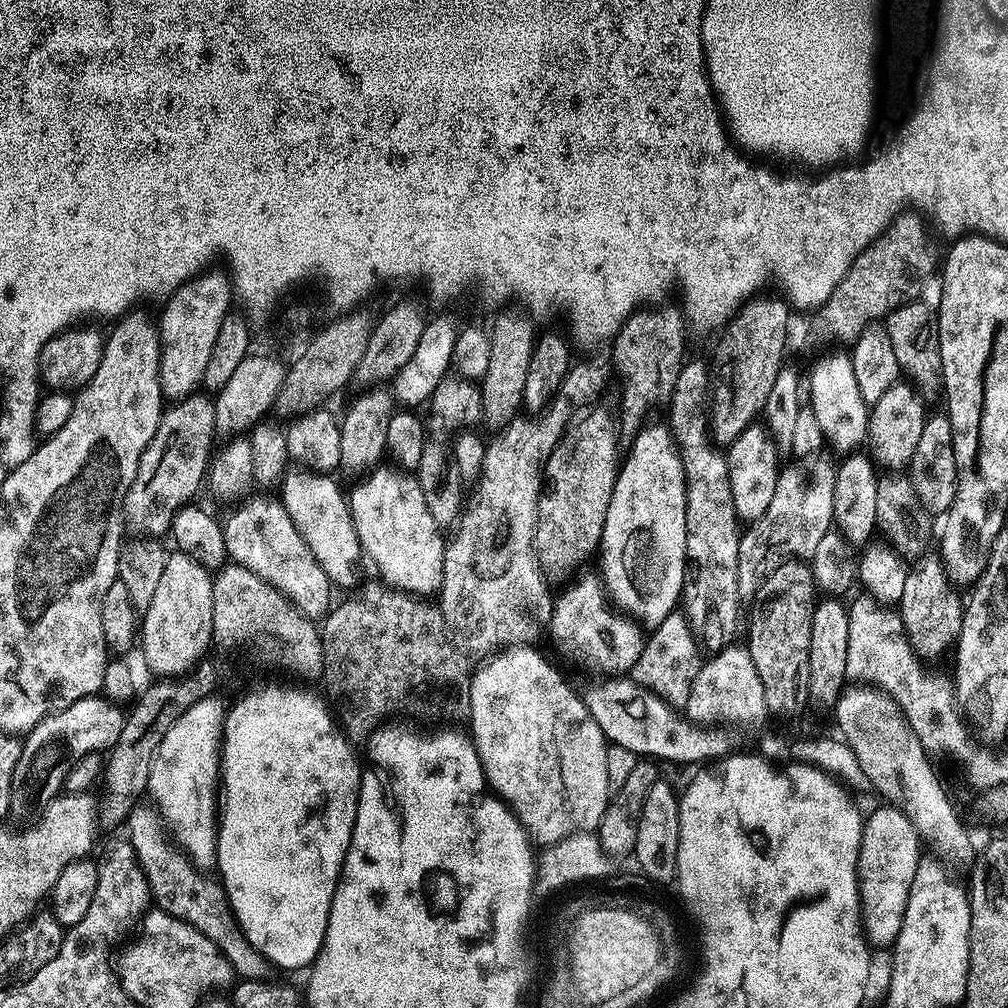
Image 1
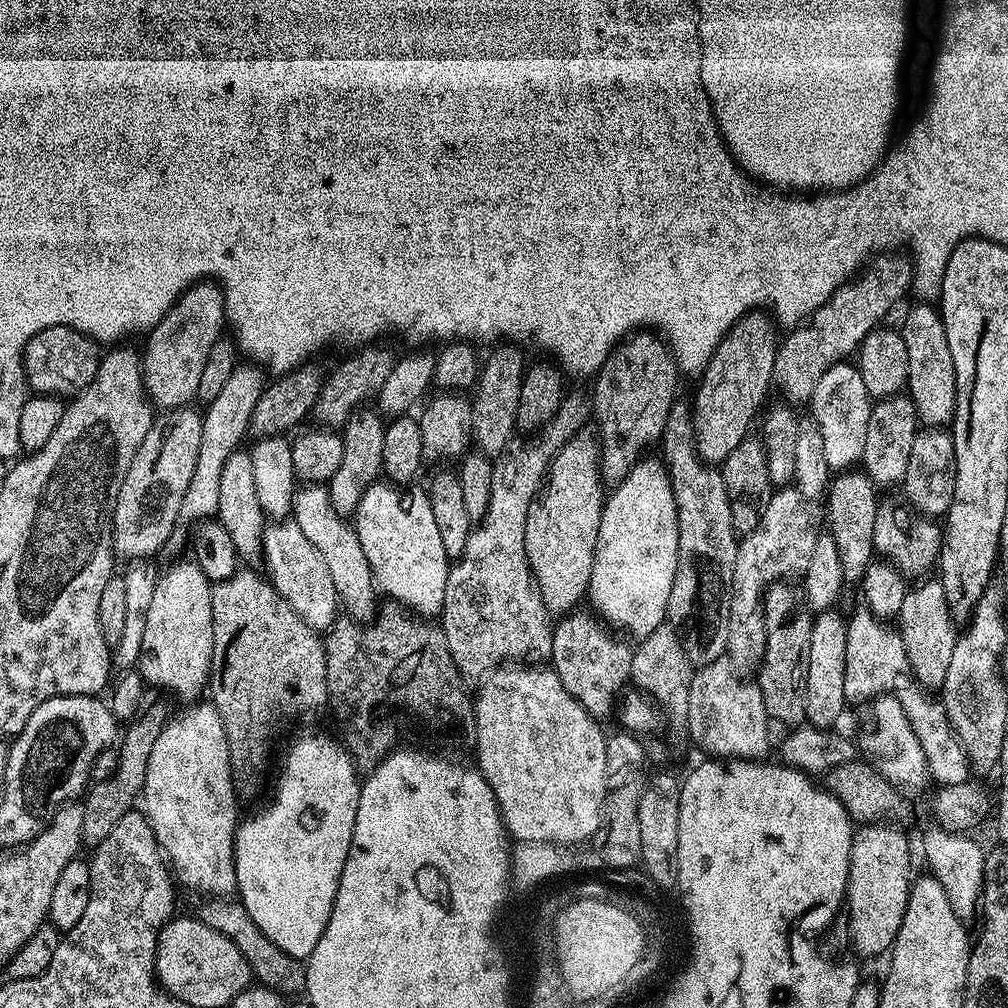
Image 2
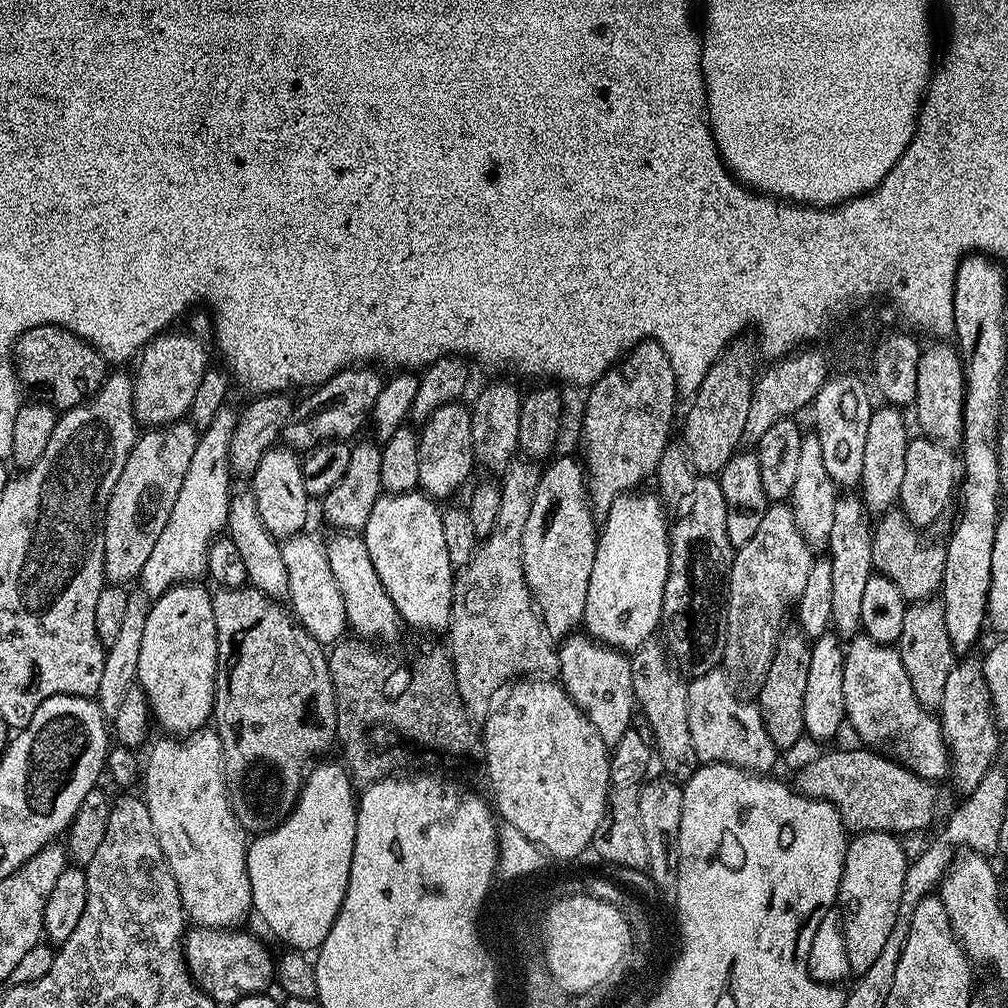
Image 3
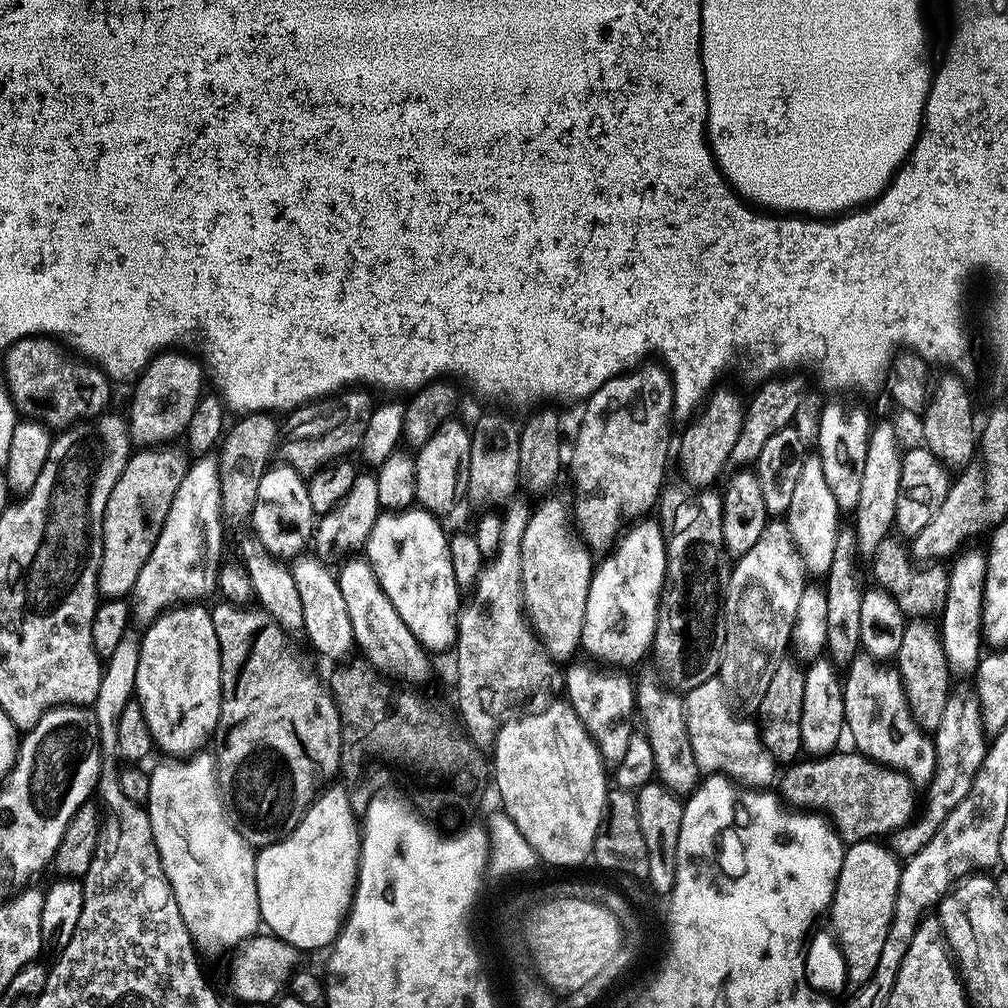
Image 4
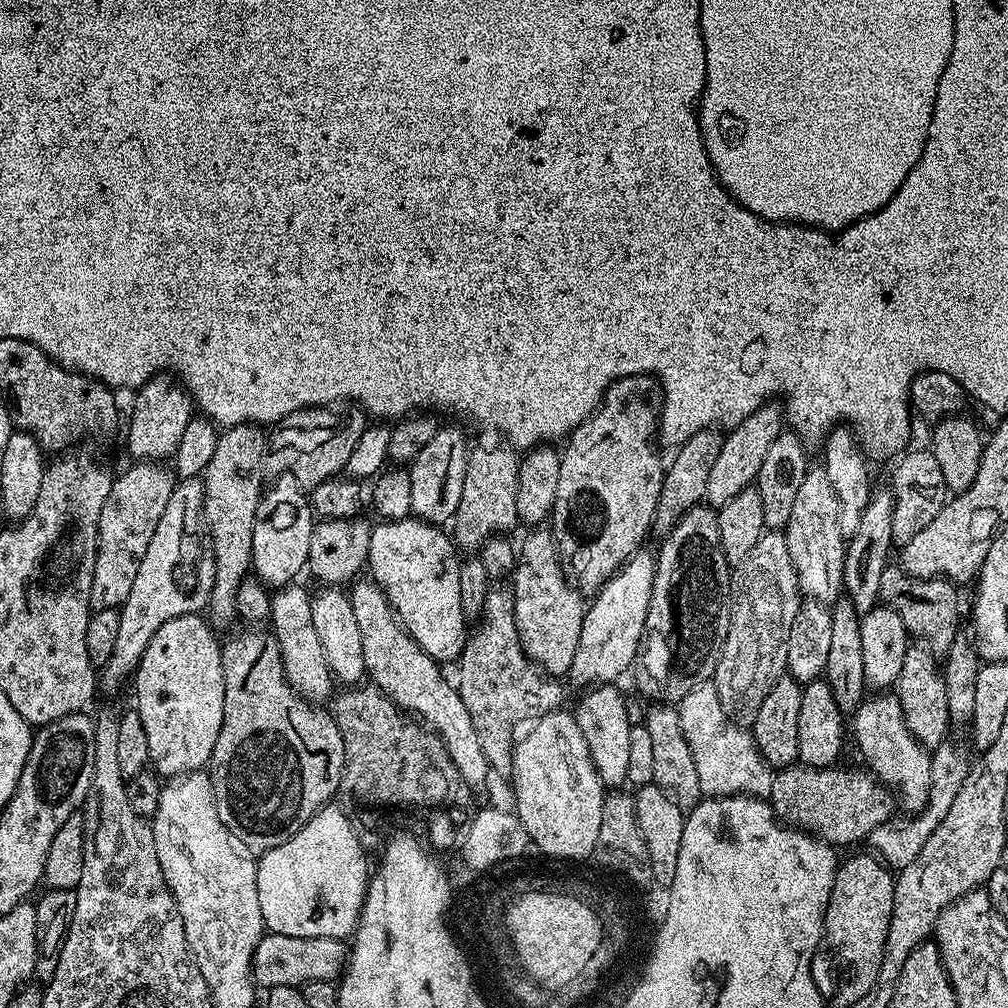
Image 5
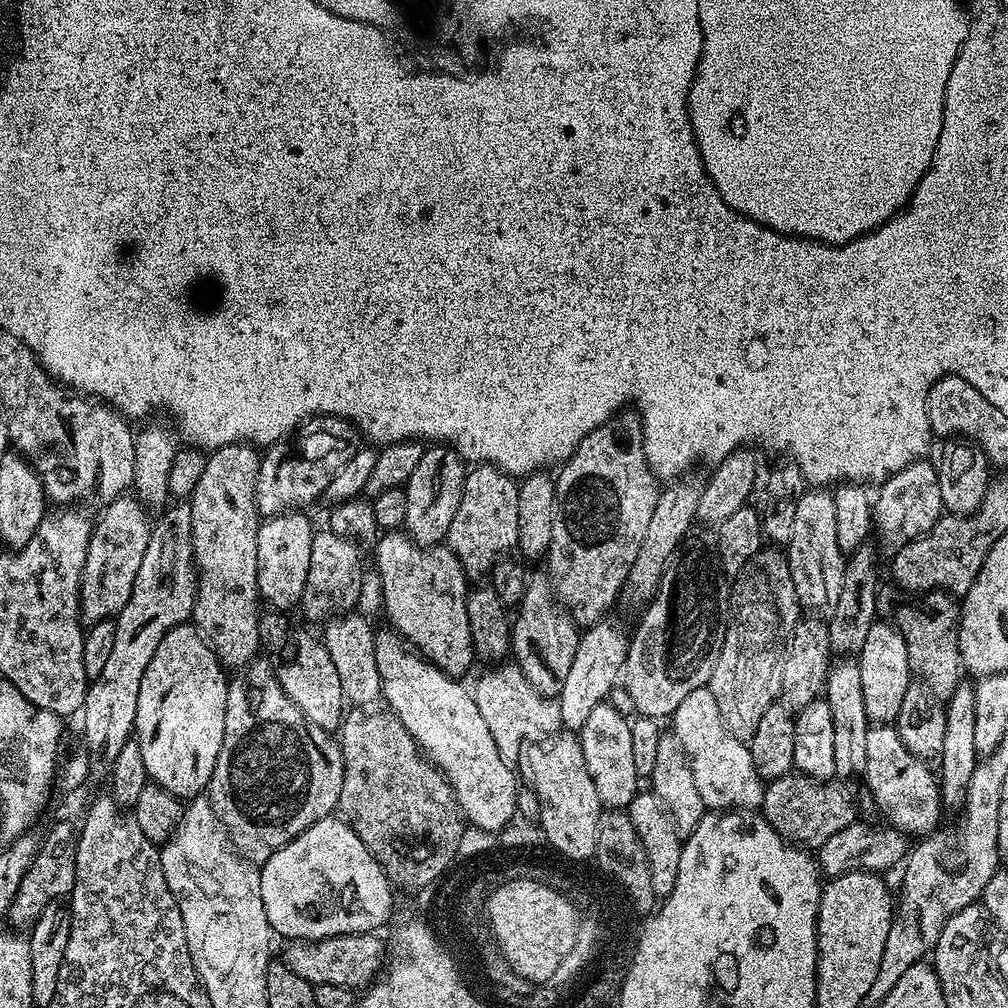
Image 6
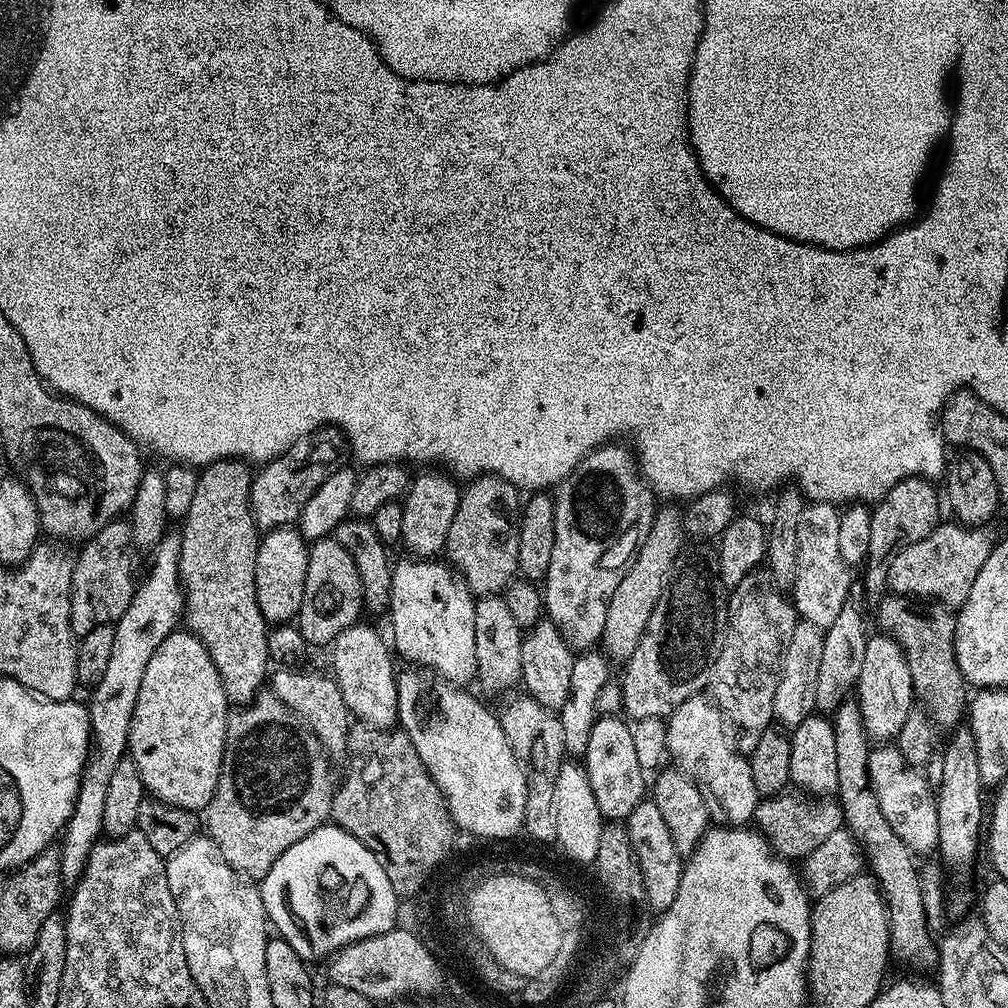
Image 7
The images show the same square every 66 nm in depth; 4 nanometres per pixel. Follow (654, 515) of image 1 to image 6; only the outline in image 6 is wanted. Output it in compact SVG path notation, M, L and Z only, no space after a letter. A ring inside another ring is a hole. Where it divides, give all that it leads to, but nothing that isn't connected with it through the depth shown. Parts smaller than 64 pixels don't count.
M612 618L599 620L590 628L583 629L578 650L574 654L574 663L566 677L566 683L558 697L560 702L560 723L569 733L579 733L582 722L586 722L590 710L594 706L605 703L612 692L612 687L617 687L621 679L624 663L628 657L628 642L630 636L623 632Z

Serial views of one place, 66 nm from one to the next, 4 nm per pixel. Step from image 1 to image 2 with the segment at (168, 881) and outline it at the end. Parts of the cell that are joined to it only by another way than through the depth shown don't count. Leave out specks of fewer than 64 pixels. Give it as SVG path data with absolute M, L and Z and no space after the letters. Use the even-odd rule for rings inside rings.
M208 898L203 902L205 904L198 912L199 920L206 926L218 930L218 934L226 934L226 938L230 938L230 942L234 942L234 946L238 946L238 950L242 950L242 954L250 962L253 975L259 983L285 994L304 992L306 982L304 964L283 952L278 946L274 946L274 942L270 942L266 938L266 934L262 934L262 930L258 930L258 926L254 926L254 918L248 916L248 911L245 910L243 904L232 898Z

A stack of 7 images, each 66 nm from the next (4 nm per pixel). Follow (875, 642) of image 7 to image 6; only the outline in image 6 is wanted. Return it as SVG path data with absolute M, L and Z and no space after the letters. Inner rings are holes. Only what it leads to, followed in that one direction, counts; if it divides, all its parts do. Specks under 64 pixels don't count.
M877 622L870 626L858 653L862 674L862 699L866 702L866 714L872 722L895 721L898 709L902 706L902 697L906 694L910 677L913 675L912 666L908 663L906 641L895 624L884 623Z

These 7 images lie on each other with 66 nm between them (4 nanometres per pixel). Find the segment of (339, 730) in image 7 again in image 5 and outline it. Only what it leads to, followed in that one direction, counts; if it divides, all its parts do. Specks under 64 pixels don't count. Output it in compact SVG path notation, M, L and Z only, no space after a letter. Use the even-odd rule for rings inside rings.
M293 582L286 588L273 591L272 615L270 628L276 637L284 673L290 686L297 694L313 705L323 705L323 700L331 701L334 696L332 684L334 677L332 668L328 665L326 650L322 648L322 641L318 638L318 630L314 630L314 614L312 613L312 596L304 588L299 588L299 583Z

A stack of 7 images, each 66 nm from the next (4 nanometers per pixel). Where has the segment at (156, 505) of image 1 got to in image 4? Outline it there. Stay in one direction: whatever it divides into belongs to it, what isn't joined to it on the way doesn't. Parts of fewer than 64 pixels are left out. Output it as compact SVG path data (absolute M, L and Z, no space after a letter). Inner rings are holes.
M172 446L133 451L122 474L118 474L118 482L114 482L114 490L110 490L110 498L106 498L106 514L102 522L102 562L98 570L96 590L103 599L119 600L127 597L134 582L138 582L138 574L142 571L146 558L150 558L150 550L154 550L154 542L158 542L162 522L166 522L166 510L170 510L170 502L174 502L174 494L189 466L189 461L184 460L185 453L181 452L175 452Z

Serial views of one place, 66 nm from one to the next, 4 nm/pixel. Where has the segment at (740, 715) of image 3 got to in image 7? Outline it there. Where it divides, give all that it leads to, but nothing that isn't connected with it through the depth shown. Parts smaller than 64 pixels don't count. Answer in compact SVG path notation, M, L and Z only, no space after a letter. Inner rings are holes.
M697 694L691 696L686 702L682 702L682 706L678 706L678 710L674 710L671 716L667 717L666 723L668 725L668 756L671 763L698 786L706 802L709 817L720 826L747 825L753 819L756 804L762 797L756 791L754 778L750 775L747 755L737 752L729 733L728 736L724 733L726 721L721 716L719 708L712 703L711 699Z

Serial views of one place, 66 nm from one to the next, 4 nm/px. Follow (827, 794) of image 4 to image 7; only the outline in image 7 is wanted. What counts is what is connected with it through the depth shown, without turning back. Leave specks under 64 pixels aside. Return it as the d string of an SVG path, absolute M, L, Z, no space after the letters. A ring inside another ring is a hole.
M783 792L765 797L756 804L753 825L771 844L776 855L787 860L803 860L815 846L830 838L835 830L843 827L844 815L839 803L832 798L813 798L802 794Z

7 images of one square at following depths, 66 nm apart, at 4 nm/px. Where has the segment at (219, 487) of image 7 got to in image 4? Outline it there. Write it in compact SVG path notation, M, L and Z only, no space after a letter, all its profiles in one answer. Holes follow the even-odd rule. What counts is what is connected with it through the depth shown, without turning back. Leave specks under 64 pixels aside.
M250 412L239 417L236 425L223 433L218 445L218 474L220 475L220 510L225 521L244 520L251 517L258 498L258 482L270 467L268 459L278 448L278 428L266 412Z

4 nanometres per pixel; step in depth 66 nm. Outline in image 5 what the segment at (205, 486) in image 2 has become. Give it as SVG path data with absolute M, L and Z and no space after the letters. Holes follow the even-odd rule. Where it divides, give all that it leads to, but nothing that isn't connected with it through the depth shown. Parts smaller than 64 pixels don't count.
M193 478L191 480L180 480L175 490L170 494L170 502L166 502L166 510L162 510L162 519L158 521L158 526L154 530L154 538L150 538L150 546L146 546L146 555L142 557L142 562L138 566L138 575L134 578L134 586L130 586L130 598L126 598L126 602L118 610L120 621L118 622L118 638L114 642L114 654L110 654L110 662L106 662L102 671L98 676L98 684L101 689L104 688L108 692L116 692L124 684L124 679L131 677L135 673L136 668L140 665L146 646L150 646L150 640L154 638L154 634L166 622L170 622L170 618L178 618L186 614L200 614L208 607L208 600L212 597L212 587L214 586L214 574L216 573L216 559L212 553L211 543L206 542L206 529L204 526L204 482L203 479Z

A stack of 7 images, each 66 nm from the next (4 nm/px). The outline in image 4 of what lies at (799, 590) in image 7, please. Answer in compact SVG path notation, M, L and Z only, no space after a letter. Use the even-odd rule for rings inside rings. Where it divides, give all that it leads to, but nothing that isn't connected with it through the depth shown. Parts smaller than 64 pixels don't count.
M805 455L802 470L790 501L790 510L786 514L786 523L790 530L790 538L794 538L794 546L804 563L804 571L809 577L827 577L830 564L834 562L834 546L838 543L838 534L842 527L842 513L838 502L834 502L834 494L826 482L826 474L822 470L819 455Z

